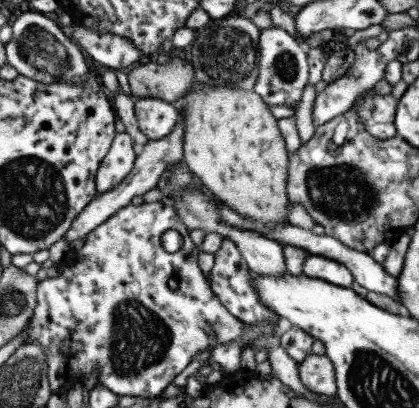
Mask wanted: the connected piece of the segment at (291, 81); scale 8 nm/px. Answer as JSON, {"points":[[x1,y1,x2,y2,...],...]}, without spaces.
{"points":[[276,25,260,32,257,46,259,49,257,62,260,70,258,70,259,74,253,90,269,106,286,104,297,109,302,91,307,85,307,52,302,50,294,36,290,36,284,29,280,29]]}

